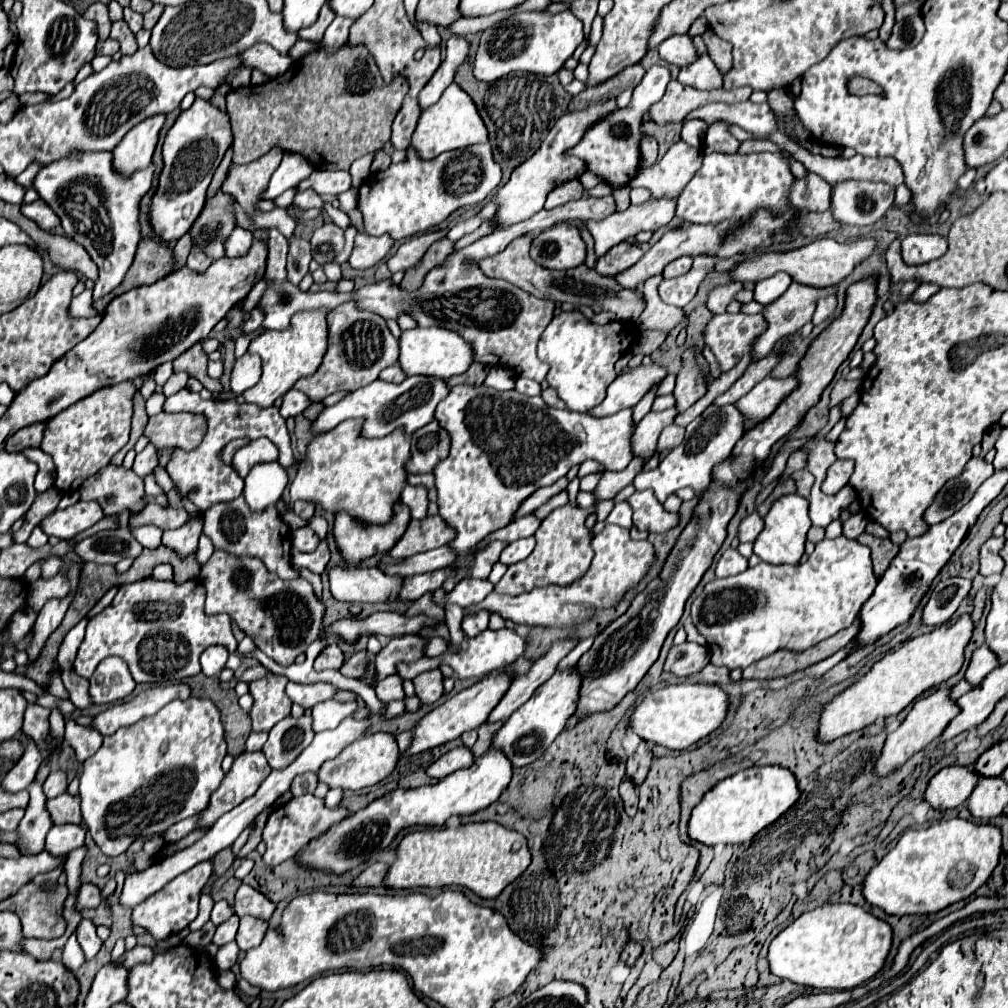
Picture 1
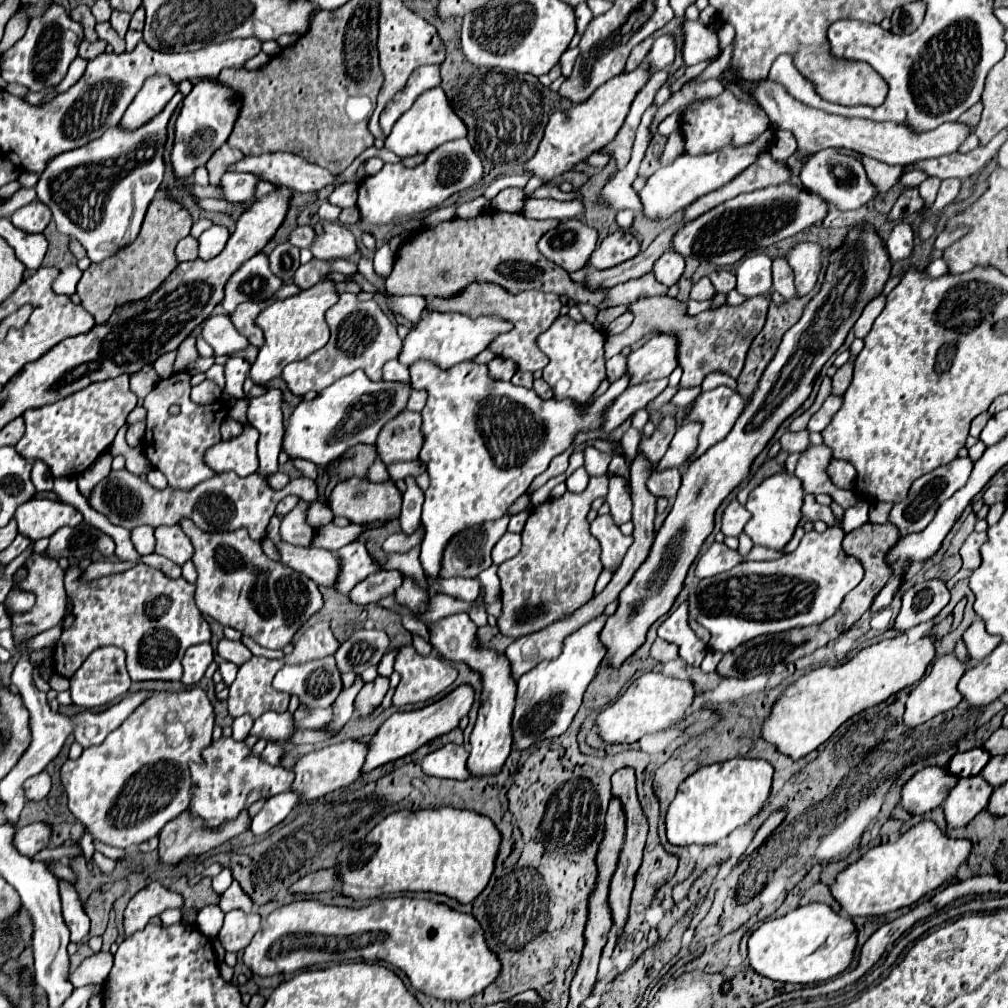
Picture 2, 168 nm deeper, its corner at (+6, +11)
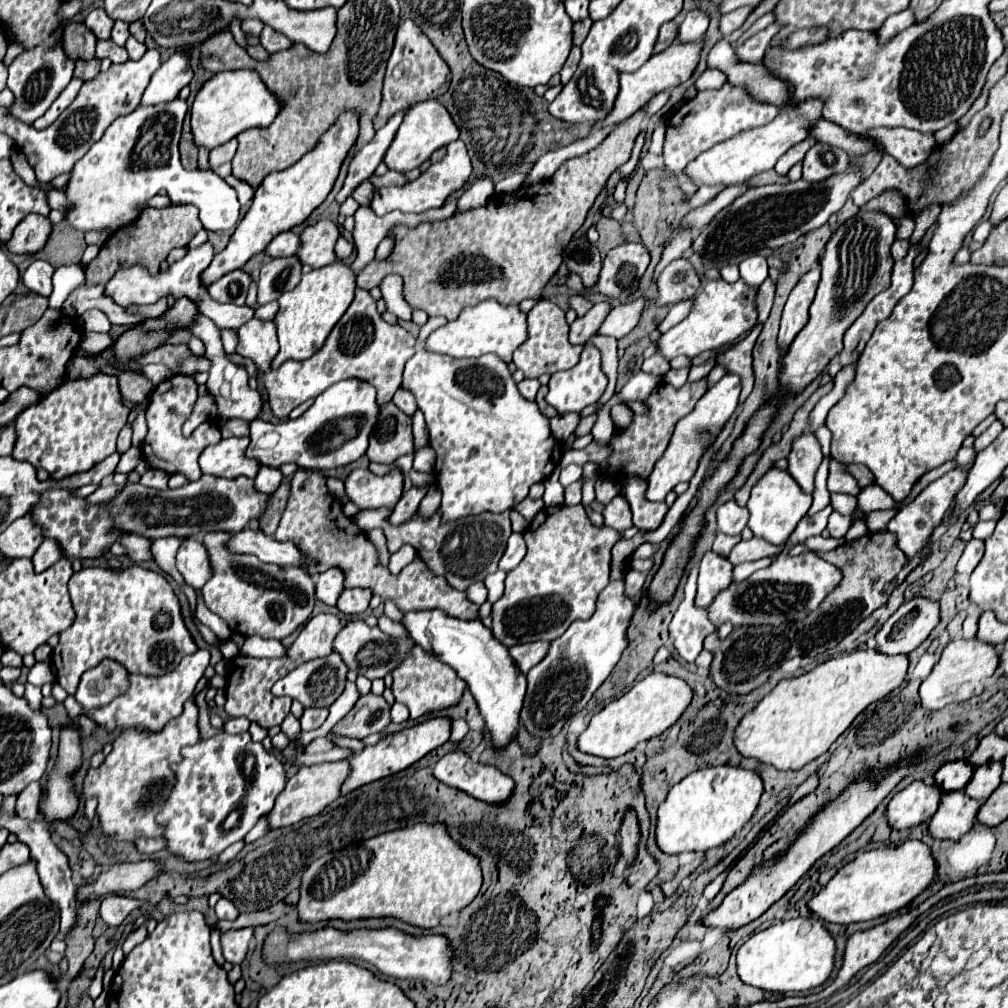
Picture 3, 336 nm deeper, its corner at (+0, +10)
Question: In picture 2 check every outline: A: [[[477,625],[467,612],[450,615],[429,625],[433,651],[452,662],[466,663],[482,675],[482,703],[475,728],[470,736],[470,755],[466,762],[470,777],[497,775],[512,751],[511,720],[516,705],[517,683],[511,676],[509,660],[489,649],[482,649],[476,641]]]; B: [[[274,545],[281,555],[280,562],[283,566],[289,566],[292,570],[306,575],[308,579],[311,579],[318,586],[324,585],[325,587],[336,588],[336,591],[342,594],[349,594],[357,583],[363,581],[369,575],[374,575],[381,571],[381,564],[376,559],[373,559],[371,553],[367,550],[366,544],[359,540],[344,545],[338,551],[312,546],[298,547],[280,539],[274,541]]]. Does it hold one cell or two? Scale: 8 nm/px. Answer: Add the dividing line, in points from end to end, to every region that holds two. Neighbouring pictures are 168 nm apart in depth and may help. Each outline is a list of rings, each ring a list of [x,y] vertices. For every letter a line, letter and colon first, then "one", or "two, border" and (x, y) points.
A: one
B: two, border (338, 551), (337, 554), (341, 560), (341, 566), (338, 579), (333, 585), (334, 587)

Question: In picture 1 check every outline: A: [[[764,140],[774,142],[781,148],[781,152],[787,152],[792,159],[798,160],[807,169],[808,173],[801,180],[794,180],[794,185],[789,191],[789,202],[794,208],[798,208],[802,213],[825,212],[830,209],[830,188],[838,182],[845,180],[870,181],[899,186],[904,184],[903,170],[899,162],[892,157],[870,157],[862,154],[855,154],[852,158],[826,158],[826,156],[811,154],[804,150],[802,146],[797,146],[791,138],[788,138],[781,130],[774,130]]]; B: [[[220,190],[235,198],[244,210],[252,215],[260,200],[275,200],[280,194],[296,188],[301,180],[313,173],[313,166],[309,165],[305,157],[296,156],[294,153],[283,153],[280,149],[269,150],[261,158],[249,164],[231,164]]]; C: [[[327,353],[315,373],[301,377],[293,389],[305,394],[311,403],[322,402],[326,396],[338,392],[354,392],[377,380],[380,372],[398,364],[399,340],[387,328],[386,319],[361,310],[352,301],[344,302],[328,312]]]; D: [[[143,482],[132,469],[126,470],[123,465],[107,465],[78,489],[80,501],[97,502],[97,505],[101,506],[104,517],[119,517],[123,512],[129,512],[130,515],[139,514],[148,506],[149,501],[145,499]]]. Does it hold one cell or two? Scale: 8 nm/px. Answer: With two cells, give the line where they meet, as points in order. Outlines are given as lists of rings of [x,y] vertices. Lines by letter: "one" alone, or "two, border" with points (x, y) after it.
A: two, border (808, 172), (816, 173), (831, 186)
B: two, border (284, 153), (280, 164), (272, 172), (265, 188), (260, 193), (259, 197), (261, 199)
C: one
D: one

